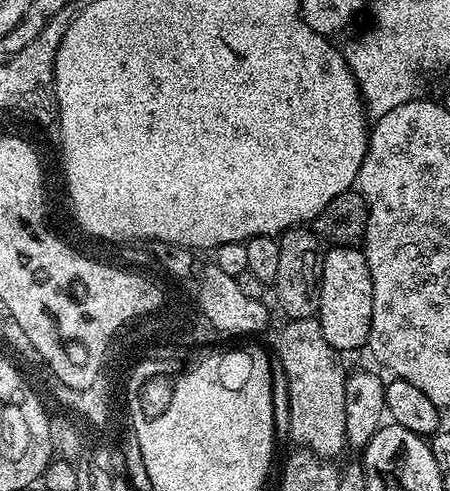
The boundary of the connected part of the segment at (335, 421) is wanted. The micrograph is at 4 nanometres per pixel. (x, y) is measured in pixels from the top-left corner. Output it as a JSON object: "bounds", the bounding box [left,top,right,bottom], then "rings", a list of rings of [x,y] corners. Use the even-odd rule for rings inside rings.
{"bounds":[277,316,347,458],"rings":[[[308,316],[302,320],[289,320],[286,328],[277,336],[277,360],[281,363],[281,368],[285,371],[285,392],[289,395],[289,428],[293,431],[293,436],[298,440],[302,449],[308,450],[315,456],[322,458],[337,458],[341,451],[346,451],[347,441],[345,439],[345,431],[347,430],[347,414],[345,413],[345,378],[347,368],[341,365],[342,357],[336,350],[329,345],[327,338],[323,338],[323,330],[321,329],[320,319]]]}

